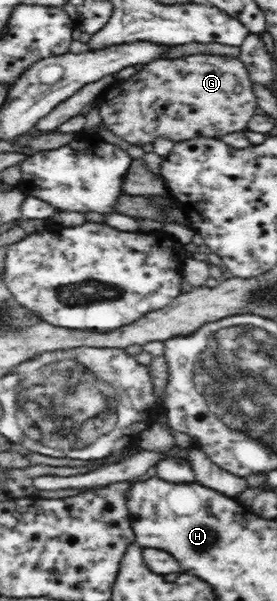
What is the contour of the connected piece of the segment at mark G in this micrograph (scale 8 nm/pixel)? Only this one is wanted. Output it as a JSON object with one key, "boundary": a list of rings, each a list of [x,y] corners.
{"boundary":[[[212,54],[161,58],[144,65],[135,75],[106,89],[97,105],[105,129],[119,139],[141,148],[153,144],[158,138],[169,139],[175,144],[197,137],[220,139],[229,133],[245,131],[255,116],[258,102],[251,83],[251,76],[240,58]]]}

